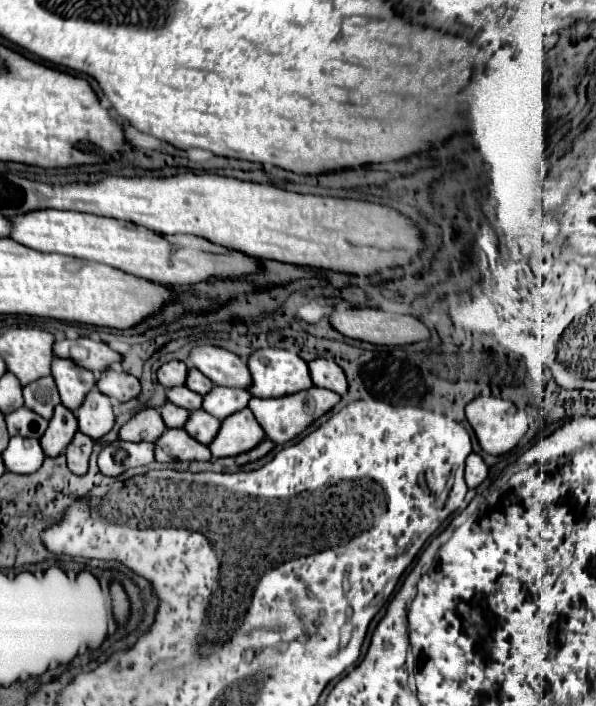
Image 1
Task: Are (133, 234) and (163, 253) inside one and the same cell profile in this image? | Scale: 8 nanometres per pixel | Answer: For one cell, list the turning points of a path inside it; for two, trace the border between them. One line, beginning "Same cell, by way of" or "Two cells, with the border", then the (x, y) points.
Same cell, by way of (147, 245)

